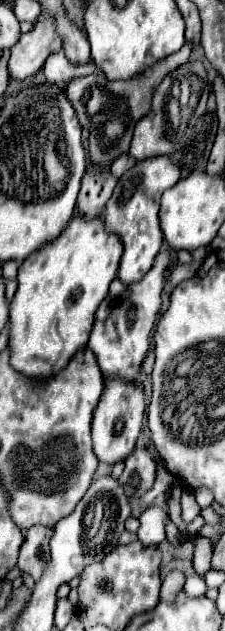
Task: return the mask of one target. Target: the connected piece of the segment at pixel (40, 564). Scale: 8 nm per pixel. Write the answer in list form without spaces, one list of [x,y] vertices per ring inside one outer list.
[[[36,524],[26,532],[26,540],[20,548],[18,566],[24,574],[30,574],[34,580],[40,580],[46,564],[50,562],[50,542],[52,528]]]

